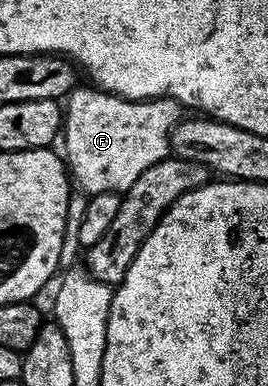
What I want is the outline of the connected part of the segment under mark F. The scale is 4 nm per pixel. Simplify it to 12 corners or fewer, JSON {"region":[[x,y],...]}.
{"region":[[90,85],[64,103],[64,157],[89,196],[169,157],[184,109]]}

